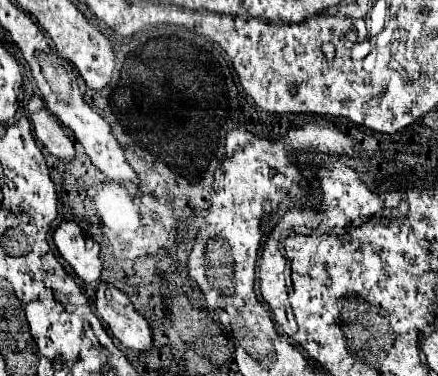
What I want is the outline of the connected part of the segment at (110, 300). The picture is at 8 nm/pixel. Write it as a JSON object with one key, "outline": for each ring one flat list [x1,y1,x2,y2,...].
{"outline":[[101,284,97,288,95,300,97,316,109,326,113,336,125,346,137,352,147,352,153,348,153,334,149,322,137,314,131,300,117,288]]}

